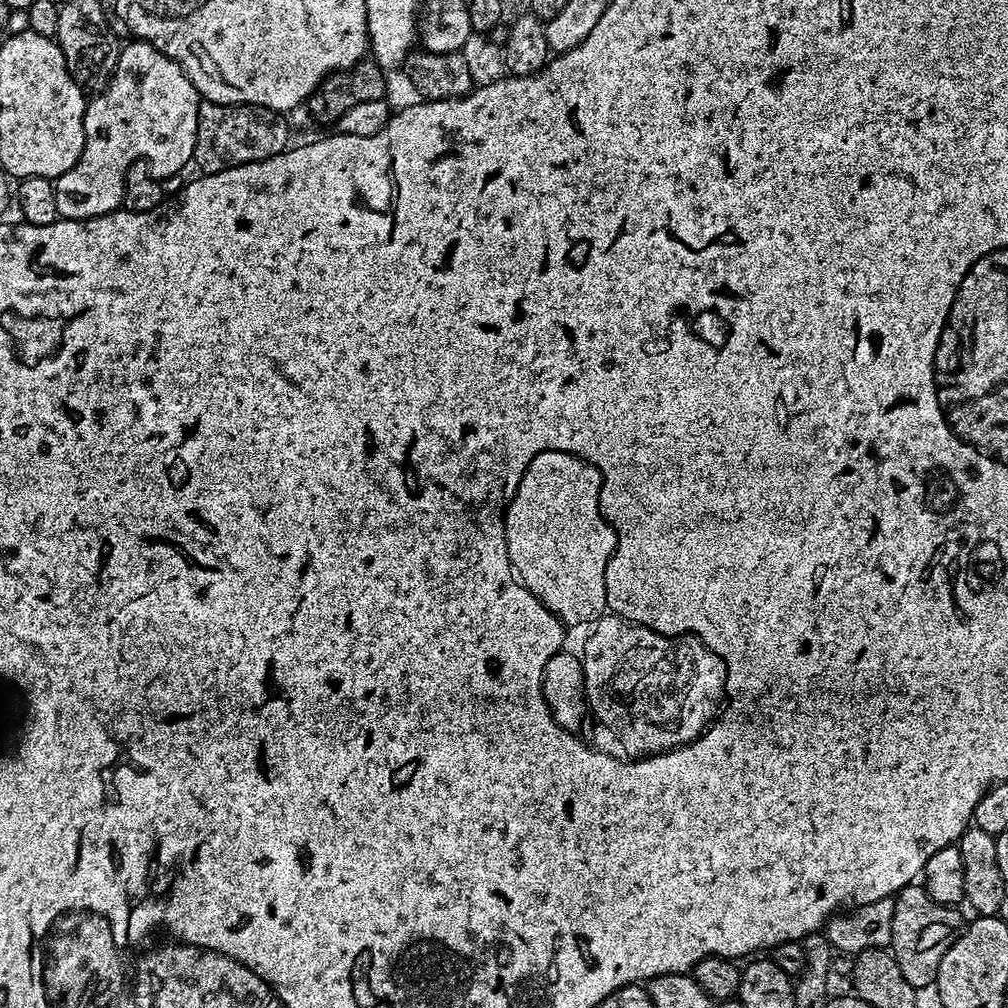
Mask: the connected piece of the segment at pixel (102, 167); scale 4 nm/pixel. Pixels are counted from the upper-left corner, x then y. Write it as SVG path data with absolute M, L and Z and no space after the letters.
M133 39L133 44L125 43L120 50L120 57L116 63L114 74L110 78L110 82L106 86L104 92L95 93L87 101L84 110L84 149L78 158L78 162L70 170L66 170L66 174L55 177L56 185L56 201L58 202L58 217L66 220L89 220L90 218L98 218L105 216L111 212L117 211L124 202L124 179L126 178L126 170L136 160L142 160L148 165L153 176L161 182L168 182L171 176L176 176L183 170L187 164L193 163L192 155L196 149L196 139L198 138L198 110L202 103L202 97L196 91L196 87L192 85L192 79L184 72L184 67L176 60L170 59L166 54L162 54L154 45L148 44L145 40Z

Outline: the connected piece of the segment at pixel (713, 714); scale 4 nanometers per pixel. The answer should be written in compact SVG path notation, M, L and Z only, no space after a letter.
M605 614L591 625L588 641L582 651L584 676L616 676L620 692L656 692L656 724L668 724L668 716L680 724L684 720L684 744L690 744L717 719L726 700L728 668L724 659L691 634L664 636L653 628L643 628L615 614Z

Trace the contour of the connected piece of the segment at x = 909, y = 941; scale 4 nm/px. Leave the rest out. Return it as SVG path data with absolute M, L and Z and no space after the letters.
M916 882L896 893L894 899L896 905L890 951L896 957L898 970L902 970L902 975L906 982L910 982L910 986L918 990L931 989L936 982L938 966L946 950L950 950L950 946L956 941L961 927L960 920L956 917L957 909L934 902L928 891Z

